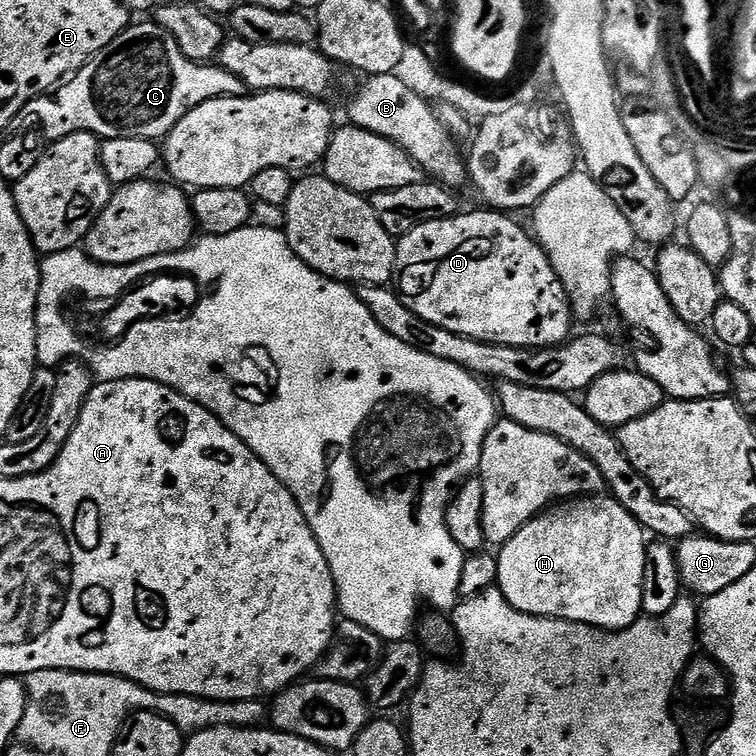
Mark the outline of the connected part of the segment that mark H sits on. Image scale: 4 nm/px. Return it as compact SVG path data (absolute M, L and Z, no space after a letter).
M608 494L569 498L535 516L514 538L499 545L496 584L514 606L531 616L588 624L605 632L620 632L642 616L642 578L646 570L646 532L625 508Z

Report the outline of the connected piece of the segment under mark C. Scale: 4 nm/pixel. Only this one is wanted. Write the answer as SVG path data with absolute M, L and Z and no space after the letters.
M154 22L129 23L124 31L84 67L67 77L51 93L29 102L26 112L36 119L43 139L55 142L75 132L93 132L97 138L146 138L159 141L184 113L219 96L243 96L244 83L212 62L200 63L182 54L178 42Z

